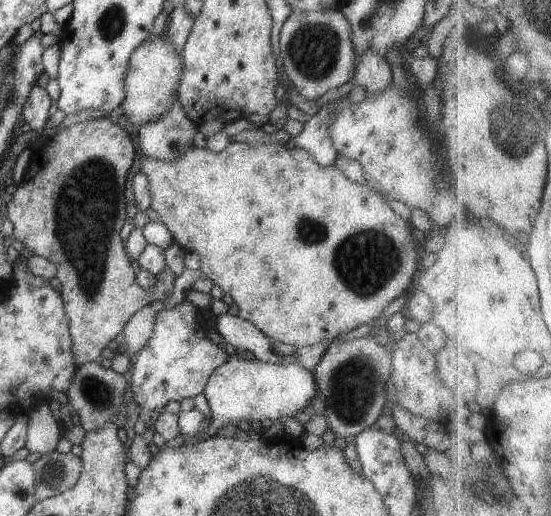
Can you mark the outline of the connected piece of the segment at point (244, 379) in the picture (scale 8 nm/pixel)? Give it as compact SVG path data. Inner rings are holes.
M233 355L208 376L202 394L212 412L208 428L204 428L204 437L210 437L216 435L225 424L236 426L238 420L248 421L256 430L263 420L276 421L280 417L293 417L296 412L307 409L320 392L316 386L314 370L306 370L296 362L284 365L281 362L268 363L256 359L240 360Z

